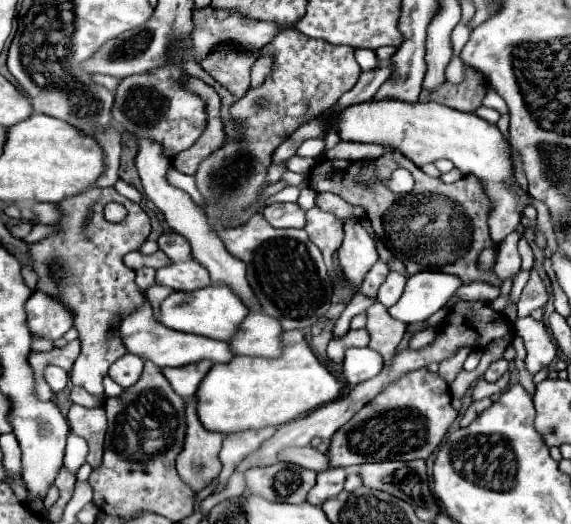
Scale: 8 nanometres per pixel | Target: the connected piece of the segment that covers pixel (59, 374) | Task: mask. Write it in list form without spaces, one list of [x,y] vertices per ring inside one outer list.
[[[48,366],[44,376],[46,376],[46,382],[50,384],[50,388],[52,388],[52,390],[64,390],[64,386],[68,384],[68,374],[66,374],[62,368]]]

